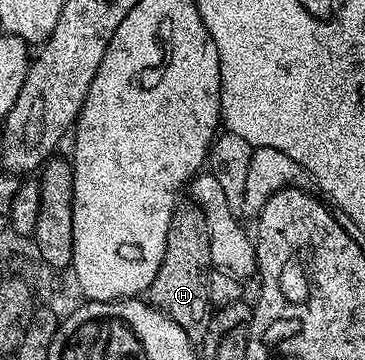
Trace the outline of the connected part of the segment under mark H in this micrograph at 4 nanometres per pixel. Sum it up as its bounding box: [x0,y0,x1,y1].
[146,204,212,344]

